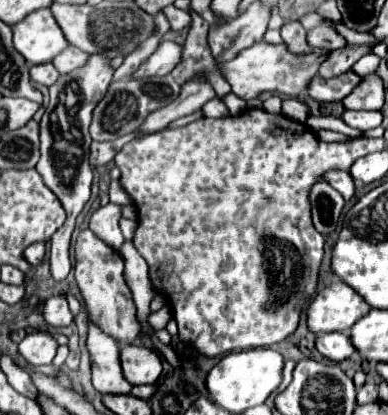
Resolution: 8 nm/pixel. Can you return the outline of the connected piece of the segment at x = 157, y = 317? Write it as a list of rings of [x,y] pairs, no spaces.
[[[165,302],[165,306],[163,306],[159,312],[153,312],[153,314],[149,316],[149,324],[151,324],[155,330],[165,328],[169,320],[171,320],[171,308],[169,308],[167,302]]]

